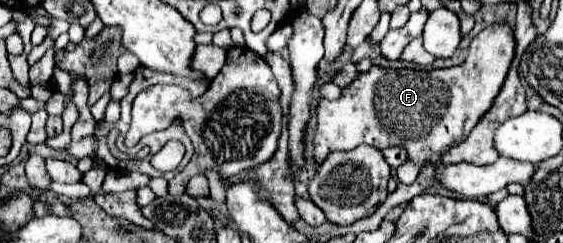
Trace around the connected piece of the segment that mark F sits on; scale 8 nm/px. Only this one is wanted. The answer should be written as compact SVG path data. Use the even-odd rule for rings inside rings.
M495 22L481 30L477 38L473 38L469 46L469 56L461 66L443 68L443 70L385 70L379 66L371 66L367 74L359 74L355 82L343 90L339 100L321 100L317 108L317 134L315 134L315 160L321 164L329 152L333 150L351 150L359 144L369 144L375 148L403 146L409 154L407 164L399 166L397 178L401 184L413 184L417 178L421 164L439 162L443 152L447 152L453 144L459 144L469 136L477 120L489 110L495 96L499 94L505 76L511 68L511 60L515 56L515 40L513 28L507 22Z

